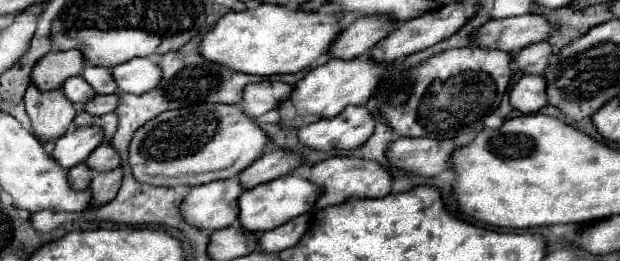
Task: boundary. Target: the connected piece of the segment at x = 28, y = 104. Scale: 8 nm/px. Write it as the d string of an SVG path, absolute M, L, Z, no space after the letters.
M31 82L23 96L23 102L33 122L35 136L45 138L45 140L55 140L63 136L75 118L73 102L69 102L69 98L61 94L61 90L41 92Z

